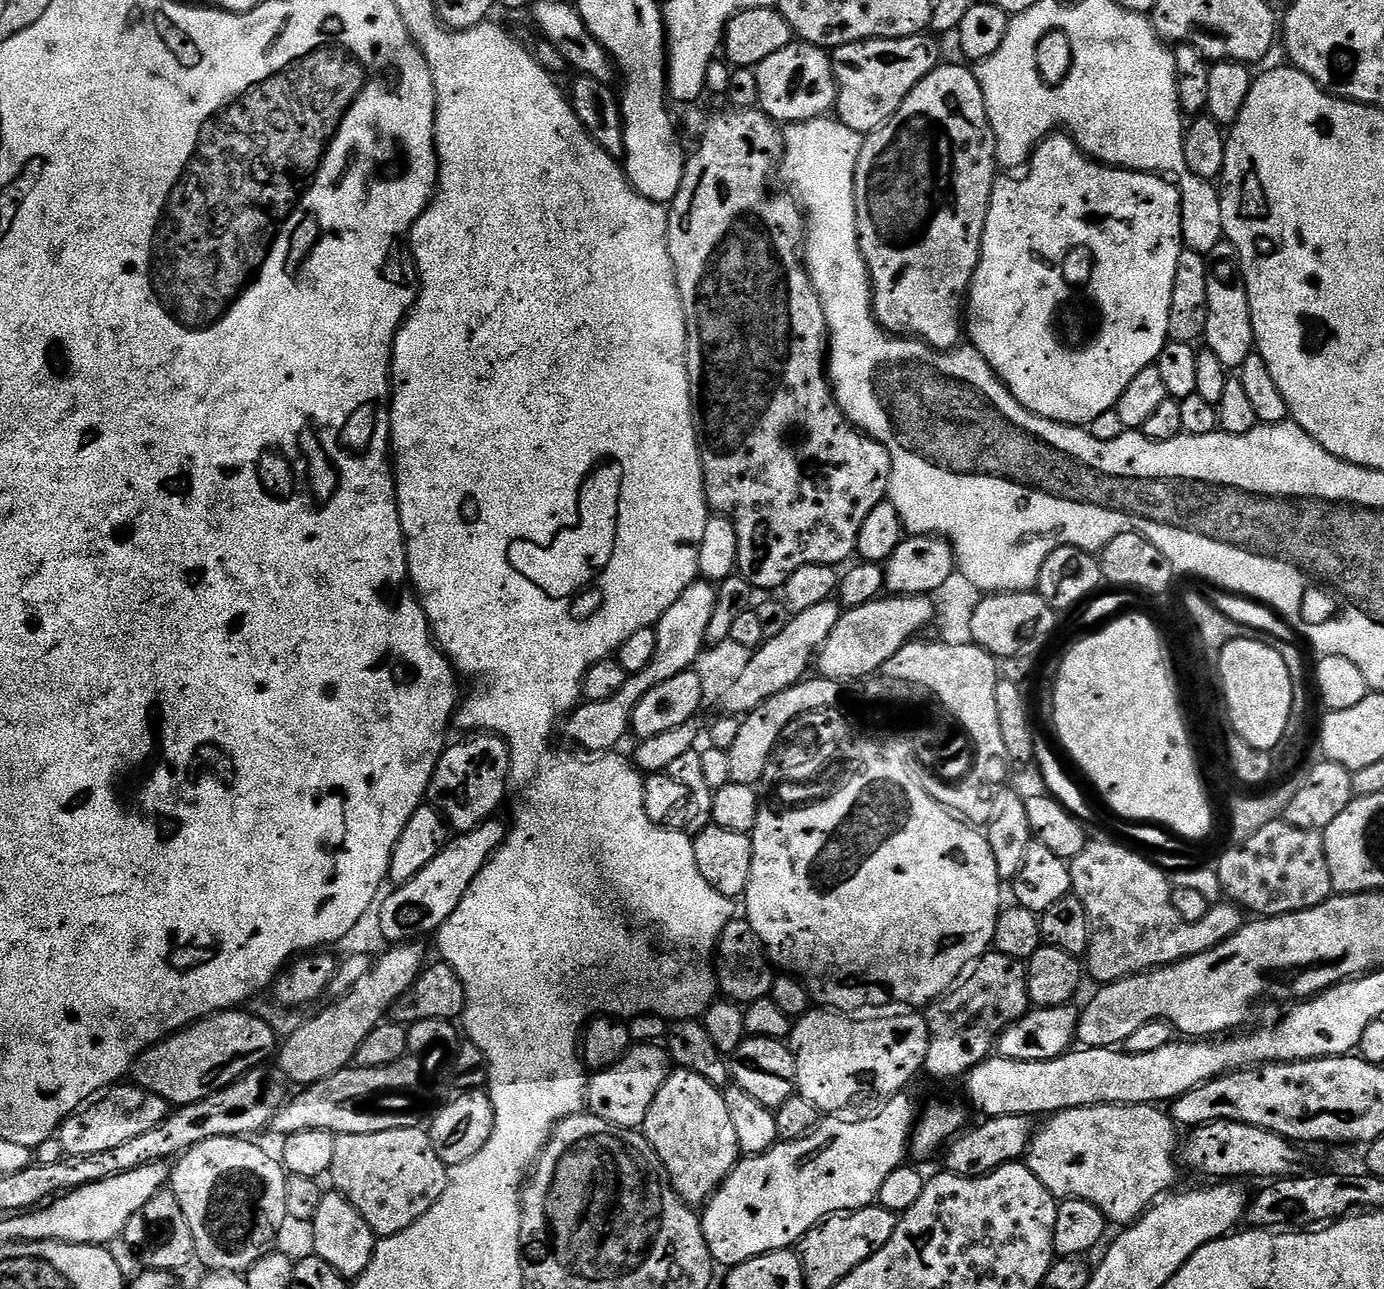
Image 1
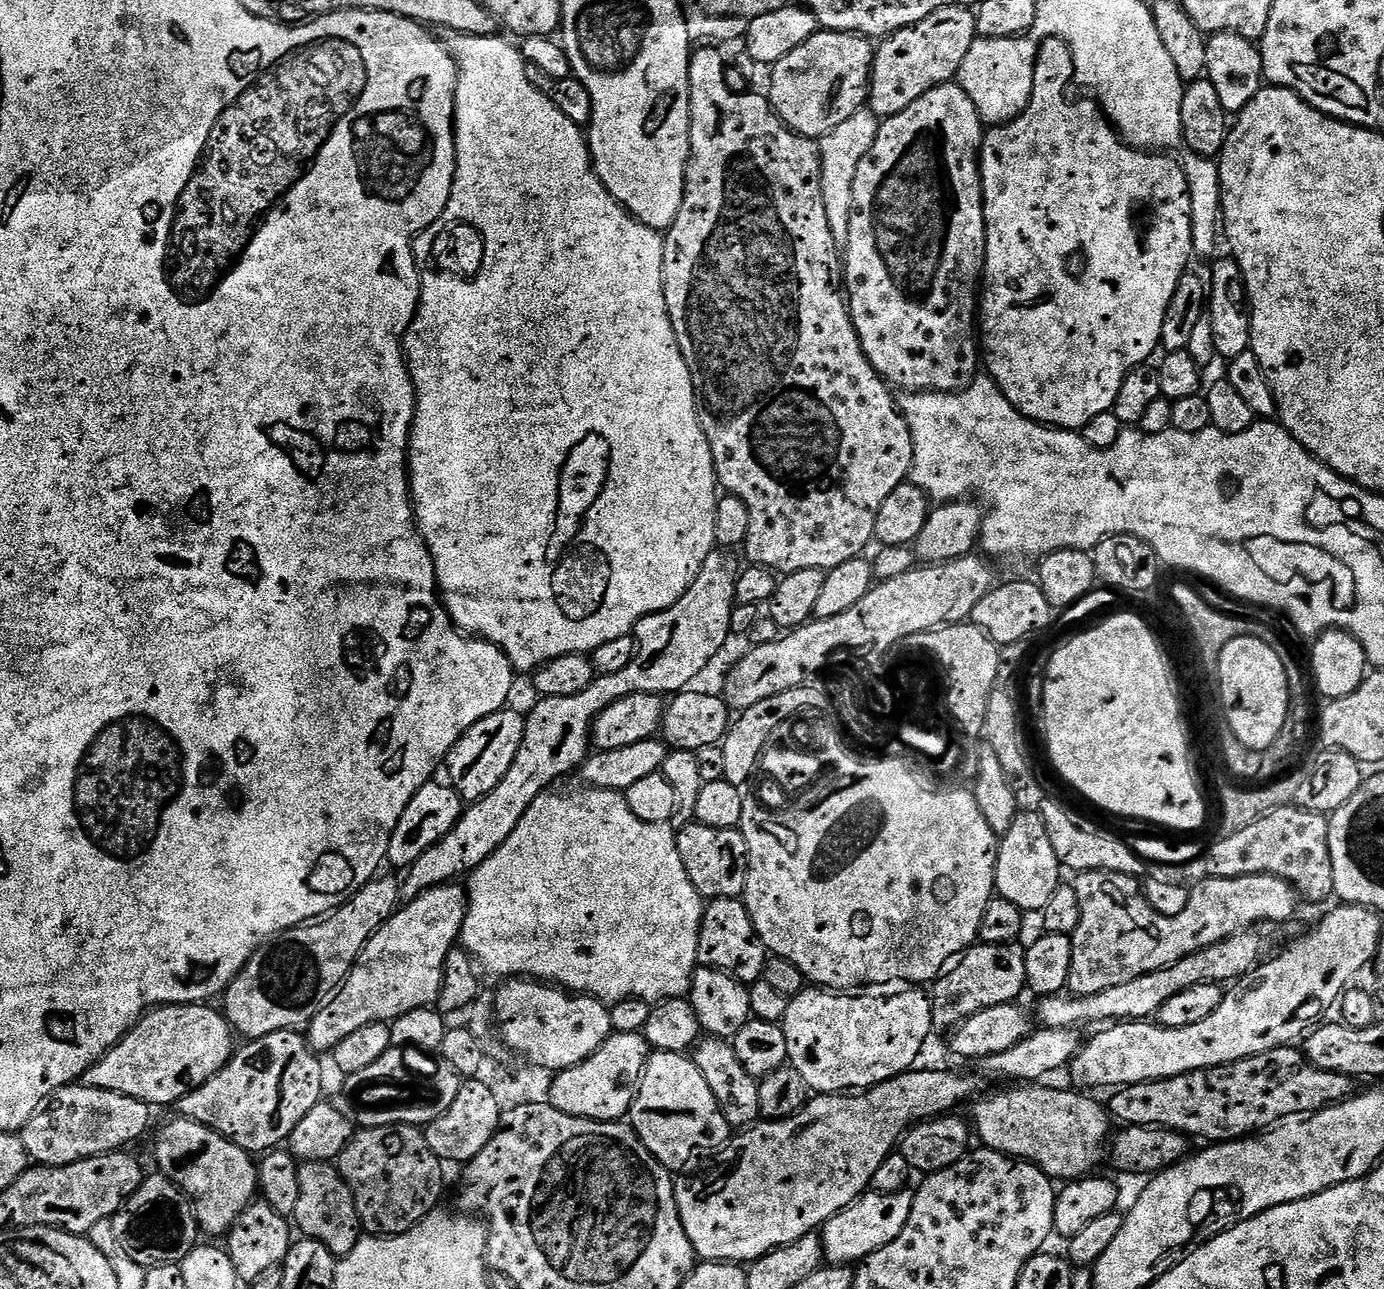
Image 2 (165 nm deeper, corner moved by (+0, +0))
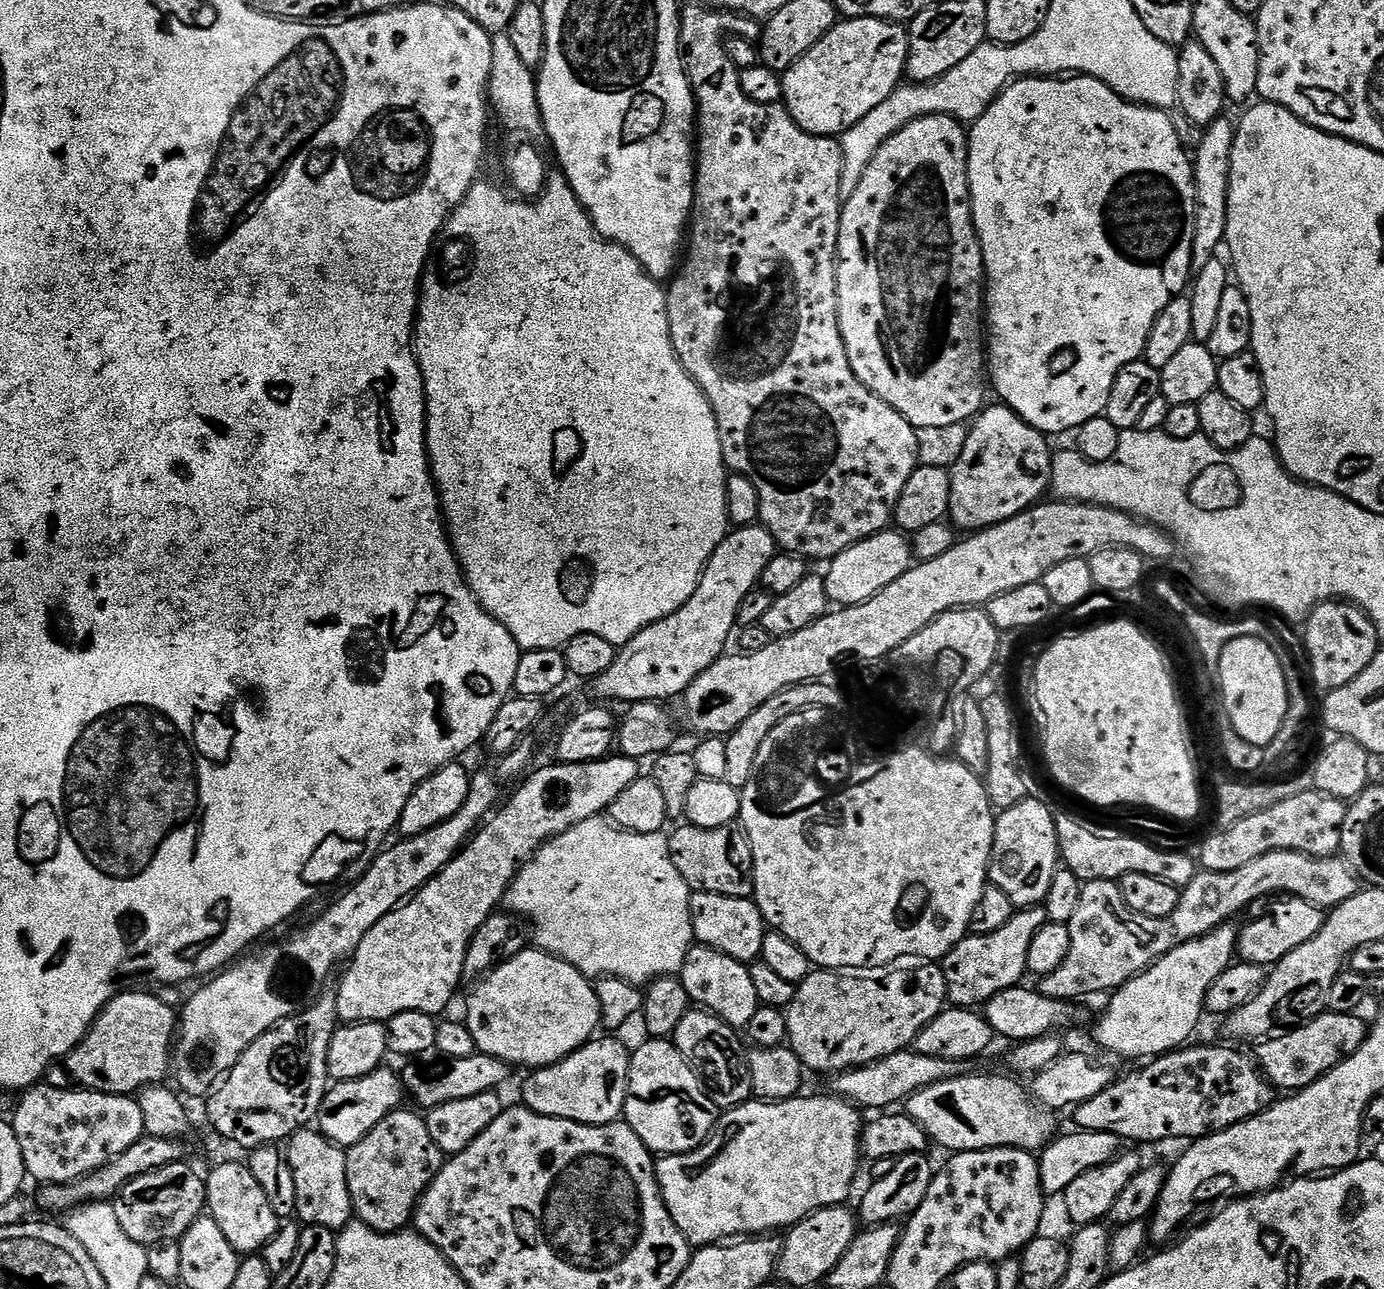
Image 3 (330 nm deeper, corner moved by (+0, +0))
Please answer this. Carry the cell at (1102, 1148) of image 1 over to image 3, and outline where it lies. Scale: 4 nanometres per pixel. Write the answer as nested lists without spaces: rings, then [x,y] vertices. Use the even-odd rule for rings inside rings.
[[[959,1076],[950,1081],[931,1084],[929,1088],[908,1097],[906,1115],[922,1126],[935,1145],[938,1143],[949,1148],[952,1154],[987,1148],[1022,1148],[1035,1153],[1043,1149],[1053,1135],[1053,1117],[1032,1099],[1025,1085],[1023,1088],[1018,1081],[1008,1076]]]

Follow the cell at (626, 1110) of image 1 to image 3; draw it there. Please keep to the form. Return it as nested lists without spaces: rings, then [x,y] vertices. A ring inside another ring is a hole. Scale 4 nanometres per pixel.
[[[593,1039],[584,1047],[558,1064],[549,1064],[546,1068],[535,1069],[524,1084],[523,1103],[533,1112],[543,1116],[553,1116],[563,1120],[573,1120],[579,1124],[614,1124],[623,1117],[624,1103],[628,1097],[628,1065],[630,1048],[616,1040]]]

